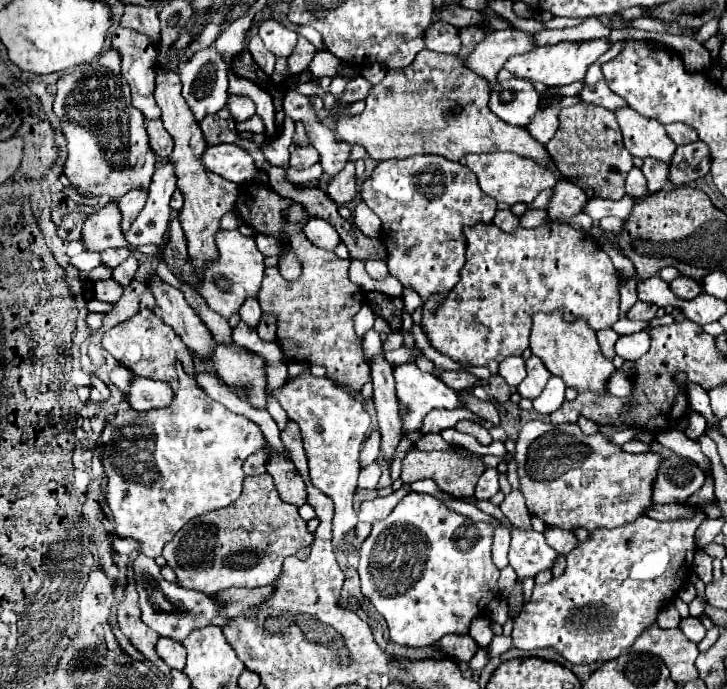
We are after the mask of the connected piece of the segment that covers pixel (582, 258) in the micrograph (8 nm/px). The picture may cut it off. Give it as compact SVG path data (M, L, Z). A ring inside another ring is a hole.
M546 221L540 227L534 229L524 229L524 227L516 227L512 233L502 231L500 227L496 227L494 223L480 223L480 225L472 225L464 229L464 239L466 239L466 263L460 271L460 281L448 291L448 295L444 299L430 295L424 303L422 303L422 329L430 341L430 345L442 353L448 355L450 359L458 361L458 363L466 363L466 365L488 365L490 361L502 363L506 357L510 355L522 355L524 349L528 349L528 335L530 335L530 327L532 327L532 315L542 311L542 313L552 313L552 311L560 311L564 315L566 321L574 321L574 319L584 319L588 323L590 329L598 331L598 329L608 329L618 321L618 307L620 307L620 275L614 269L610 257L604 253L604 249L596 243L596 239L586 233L586 231L578 231L574 227L570 227L568 223L558 223L558 221Z

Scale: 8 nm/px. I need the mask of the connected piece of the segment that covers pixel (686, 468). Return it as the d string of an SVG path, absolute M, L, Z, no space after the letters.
M678 455L668 457L664 459L664 465L660 465L652 499L656 503L684 503L704 485L704 481L706 477L694 461Z

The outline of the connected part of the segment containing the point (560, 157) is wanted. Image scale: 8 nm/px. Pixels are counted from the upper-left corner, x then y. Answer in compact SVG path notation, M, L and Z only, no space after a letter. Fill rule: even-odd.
M578 103L562 109L558 119L558 131L548 141L546 149L554 157L556 165L560 165L562 175L570 183L584 189L588 197L612 201L624 197L624 181L628 171L634 167L634 157L624 149L622 133L614 113L594 103Z

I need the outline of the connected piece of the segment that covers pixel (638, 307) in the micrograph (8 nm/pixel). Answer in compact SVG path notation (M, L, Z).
M638 301L638 303L628 311L628 319L630 319L630 321L650 321L650 319L656 317L656 311L658 311L656 305Z

